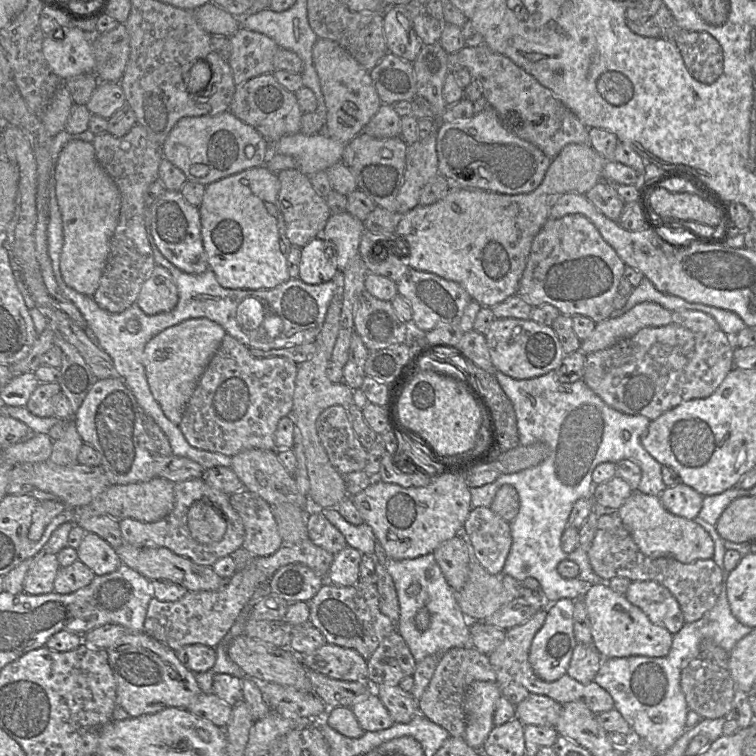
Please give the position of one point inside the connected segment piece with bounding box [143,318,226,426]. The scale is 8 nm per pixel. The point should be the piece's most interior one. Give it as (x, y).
(174, 359)

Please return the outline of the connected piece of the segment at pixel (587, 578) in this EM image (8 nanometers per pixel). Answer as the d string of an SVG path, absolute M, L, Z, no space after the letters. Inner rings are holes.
M499 370L494 375L513 404L520 445L544 442L549 447L549 455L536 466L501 474L494 482L480 487L470 487L472 508L490 507L502 485L513 486L519 496L519 512L509 522L512 545L502 574L510 575L519 582L529 577L537 579L549 603L583 598L592 585L605 582L593 571L587 552L582 548L577 547L570 553L562 550L561 537L568 526L573 504L579 499L591 500L592 511L598 516L604 515L606 507L594 501L592 472L601 463L617 463L624 459L635 462L641 468L638 491L660 496L667 488L662 479L662 465L641 444L650 420L611 408L582 379L574 383L561 382L557 371L529 379L514 379ZM563 560L578 565L577 578L563 578L558 573L557 566Z

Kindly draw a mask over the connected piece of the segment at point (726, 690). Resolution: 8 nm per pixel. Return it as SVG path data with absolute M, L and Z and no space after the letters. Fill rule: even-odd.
M694 658L682 669L680 686L689 709L697 712L702 719L729 716L736 686L727 668L718 666L705 658Z

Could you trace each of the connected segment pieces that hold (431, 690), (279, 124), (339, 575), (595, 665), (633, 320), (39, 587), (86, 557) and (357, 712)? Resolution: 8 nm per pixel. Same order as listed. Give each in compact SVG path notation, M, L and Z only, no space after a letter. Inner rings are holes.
M473 646L449 649L441 656L432 679L418 701L419 714L446 729L450 736L464 739L464 697L469 686L476 681L497 681L488 655L479 652Z
M272 73L253 77L236 86L230 111L240 120L254 127L269 142L276 142L283 136L301 132L303 111L295 93L282 86Z
M347 545L336 553L326 581L337 586L351 586L359 581L359 566L363 554L357 549Z
M577 643L566 674L582 684L589 684L594 681L603 659L593 644Z
M655 302L638 303L620 317L609 317L596 323L592 334L581 341L580 351L588 355L629 338L642 328L659 327L670 323L671 311Z
M42 552L28 570L23 591L30 595L48 594L54 591L54 581L60 565L57 554Z
M86 532L76 549L78 560L93 571L95 576L102 576L116 571L121 560L104 539L92 532Z
M374 691L356 701L350 708L365 732L388 729L394 724L388 710Z

